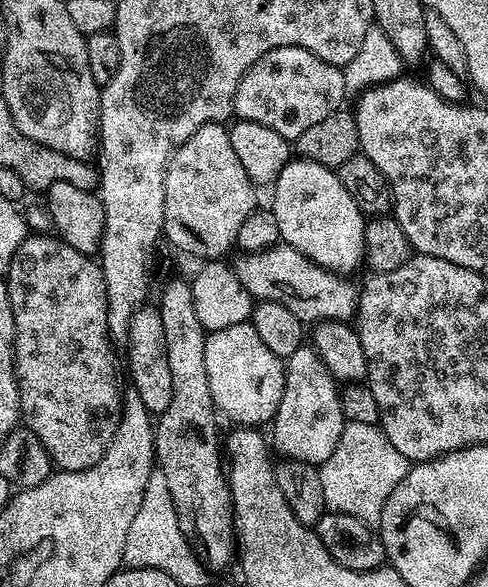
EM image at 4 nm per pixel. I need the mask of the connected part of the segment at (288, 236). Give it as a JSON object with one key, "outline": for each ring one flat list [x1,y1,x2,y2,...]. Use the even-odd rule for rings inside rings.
{"outline":[[292,158,276,177,273,190,269,208,277,217,282,242,325,270,344,277,350,276,350,271,357,270,359,263,361,267,365,259,365,216,332,168,317,165,308,159]]}

